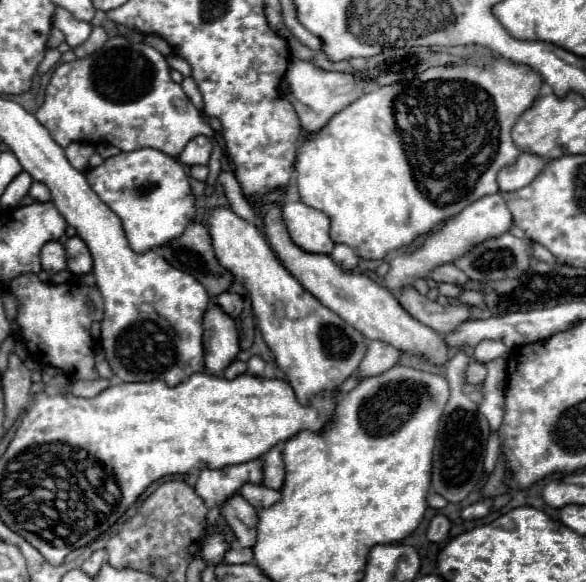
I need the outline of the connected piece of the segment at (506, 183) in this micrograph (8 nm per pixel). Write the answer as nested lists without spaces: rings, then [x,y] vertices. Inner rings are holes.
[[[520,153],[516,163],[506,165],[504,169],[500,169],[498,173],[498,187],[500,191],[516,191],[522,189],[524,185],[528,185],[544,167],[544,159],[536,157],[532,153]]]

